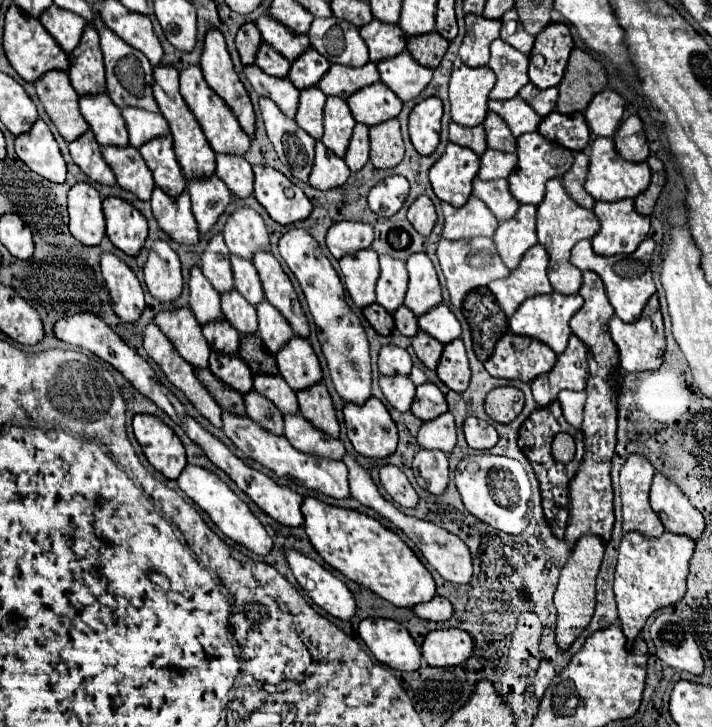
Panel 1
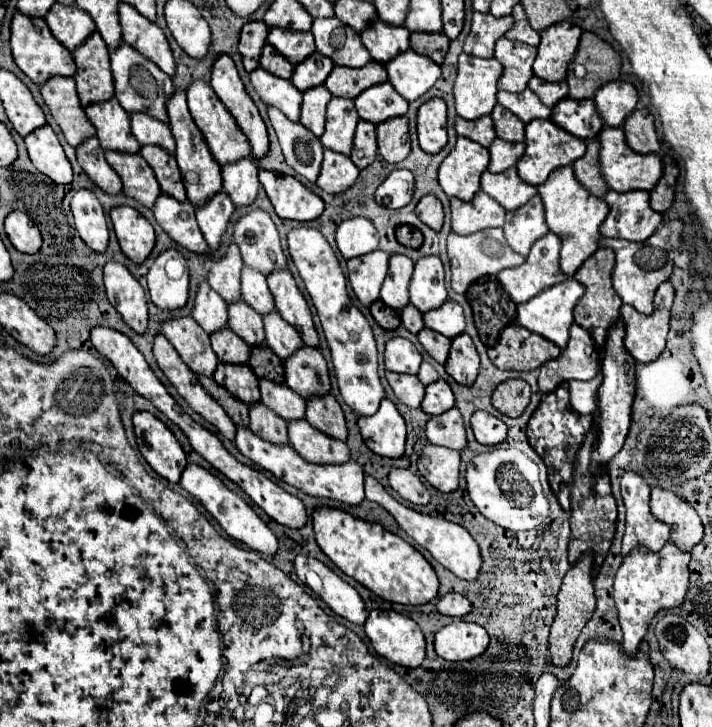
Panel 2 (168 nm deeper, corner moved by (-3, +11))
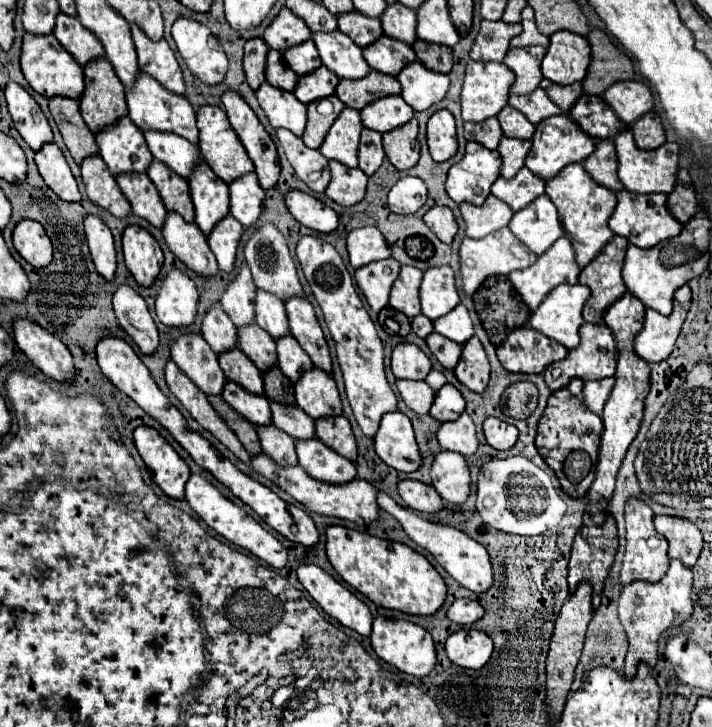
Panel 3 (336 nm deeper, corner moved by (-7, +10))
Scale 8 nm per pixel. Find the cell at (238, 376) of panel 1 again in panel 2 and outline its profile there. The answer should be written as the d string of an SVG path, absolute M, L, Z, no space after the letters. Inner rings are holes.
M218 363L214 381L222 387L226 387L234 397L244 401L246 405L256 403L260 399L258 391L258 377L248 369L248 365L224 365Z

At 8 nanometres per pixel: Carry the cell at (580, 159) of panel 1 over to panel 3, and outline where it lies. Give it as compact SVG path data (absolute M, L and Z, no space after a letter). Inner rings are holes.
M598 140L596 142L596 150L594 154L584 160L584 168L588 170L588 174L600 182L602 186L606 186L612 192L620 192L624 186L618 182L618 162L616 162L616 148L614 148L614 140Z

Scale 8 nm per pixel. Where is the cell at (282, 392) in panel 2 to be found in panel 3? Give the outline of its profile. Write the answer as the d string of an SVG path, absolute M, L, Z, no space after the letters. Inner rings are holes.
M270 402L272 408L272 424L278 430L284 430L294 440L310 440L314 438L314 420L304 414L298 406L280 406L276 402Z

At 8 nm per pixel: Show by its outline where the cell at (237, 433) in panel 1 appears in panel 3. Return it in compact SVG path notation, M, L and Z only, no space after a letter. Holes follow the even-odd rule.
M266 454L252 458L252 468L258 474L262 474L264 478L272 480L276 486L280 486L296 502L304 504L310 512L316 512L316 514L322 514L322 516L336 516L336 518L350 520L350 522L360 524L360 526L368 526L368 524L372 524L380 518L380 506L376 502L378 490L364 480L354 480L354 482L348 482L344 486L330 486L326 482L318 482L318 480L310 478L304 470L300 470L300 466L282 468L274 460L270 460Z

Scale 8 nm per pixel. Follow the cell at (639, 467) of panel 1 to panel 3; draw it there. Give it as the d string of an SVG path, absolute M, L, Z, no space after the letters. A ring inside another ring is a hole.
M630 498L626 504L626 554L624 554L624 564L622 564L622 572L620 572L620 586L632 584L636 580L644 580L644 582L658 582L670 564L668 558L668 542L664 540L664 536L660 536L654 530L652 524L652 510L648 504L644 504L638 498Z

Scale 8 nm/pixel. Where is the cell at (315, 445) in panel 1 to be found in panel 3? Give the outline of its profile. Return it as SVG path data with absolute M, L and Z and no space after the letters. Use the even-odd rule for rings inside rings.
M318 438L296 442L296 452L298 464L304 468L304 472L312 478L318 478L320 482L346 484L356 478L356 466L344 456L330 450Z

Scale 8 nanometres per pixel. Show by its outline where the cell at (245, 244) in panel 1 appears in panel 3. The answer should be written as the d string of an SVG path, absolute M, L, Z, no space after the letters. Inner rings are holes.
M264 224L244 246L244 256L246 256L246 262L252 270L252 278L260 290L276 294L282 302L286 302L292 296L304 296L302 284L296 274L296 264L290 256L290 250L286 246L284 236L280 234L280 230L276 230L276 226Z

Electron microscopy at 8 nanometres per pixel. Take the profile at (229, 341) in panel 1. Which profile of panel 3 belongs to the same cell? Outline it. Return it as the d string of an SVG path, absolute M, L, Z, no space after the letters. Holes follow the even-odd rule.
M240 348L220 354L220 368L228 382L240 384L250 394L264 394L262 372L250 362L250 358Z

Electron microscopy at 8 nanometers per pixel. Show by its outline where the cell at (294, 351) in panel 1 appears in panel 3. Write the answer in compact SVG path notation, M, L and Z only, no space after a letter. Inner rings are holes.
M320 368L308 370L296 382L296 404L314 420L334 418L342 414L342 402L336 382Z

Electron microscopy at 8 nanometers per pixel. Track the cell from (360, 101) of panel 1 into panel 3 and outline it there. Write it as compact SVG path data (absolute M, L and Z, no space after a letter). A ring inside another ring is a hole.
M388 96L368 104L360 110L360 116L364 128L384 134L406 124L414 116L414 110L400 96Z

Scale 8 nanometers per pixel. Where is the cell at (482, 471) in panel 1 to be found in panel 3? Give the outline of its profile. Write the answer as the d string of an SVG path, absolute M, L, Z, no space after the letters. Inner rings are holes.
M522 456L506 460L490 460L478 474L478 502L476 508L482 520L502 532L536 536L554 528L566 514L566 504L558 496L552 480L534 462Z

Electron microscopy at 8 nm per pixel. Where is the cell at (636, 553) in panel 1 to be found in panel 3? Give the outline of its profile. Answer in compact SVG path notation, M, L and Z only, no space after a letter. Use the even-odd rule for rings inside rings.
M672 560L666 576L656 582L634 582L630 586L622 588L620 600L618 600L618 614L620 622L628 634L628 654L624 664L624 676L634 678L638 662L646 662L650 668L656 666L658 660L658 640L664 630L670 626L680 626L692 616L692 570L684 568L680 560Z

